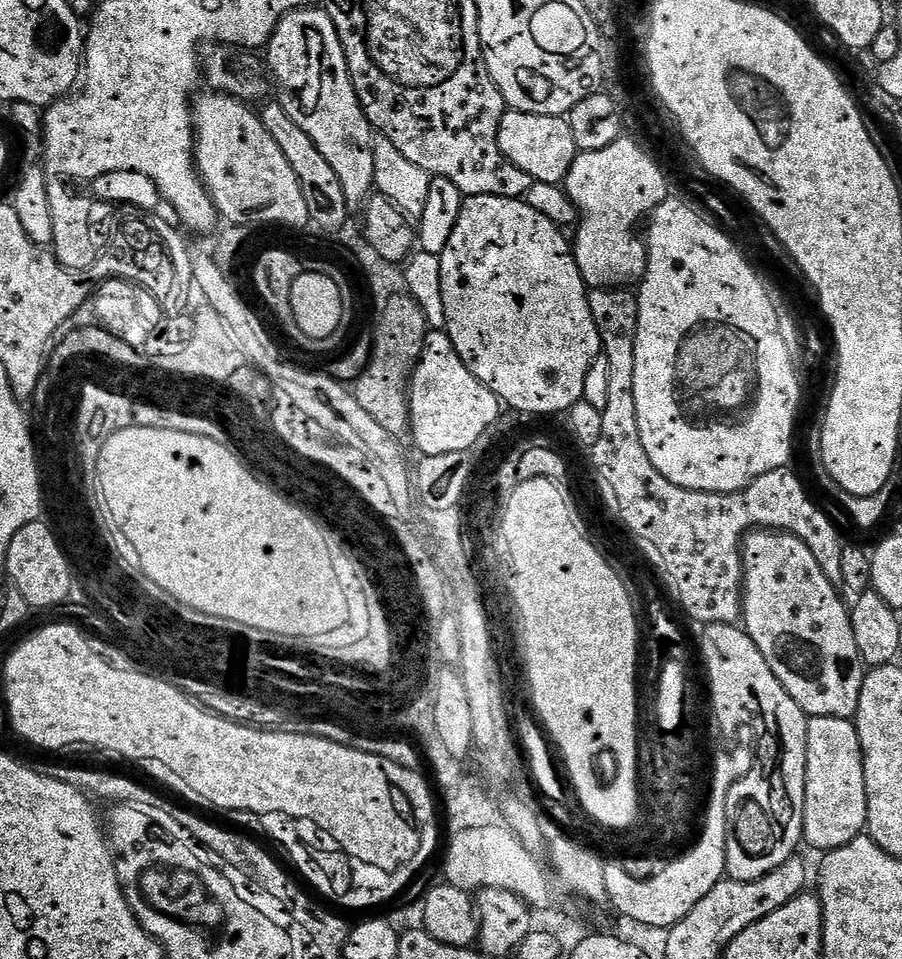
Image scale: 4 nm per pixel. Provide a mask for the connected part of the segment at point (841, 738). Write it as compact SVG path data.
M811 717L806 730L806 750L803 843L817 848L820 854L833 852L861 835L868 826L864 755L855 723L842 718Z

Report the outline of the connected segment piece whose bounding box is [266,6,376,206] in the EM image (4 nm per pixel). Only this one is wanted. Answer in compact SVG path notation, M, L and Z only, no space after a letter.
M323 7L297 8L280 20L272 36L268 39L266 53L268 64L276 75L276 80L284 88L296 92L296 100L300 108L291 109L292 116L314 138L314 146L322 153L322 158L334 166L334 174L338 174L338 182L342 182L342 194L346 194L349 205L367 201L373 195L375 184L374 174L374 129L372 123L366 118L362 106L356 97L352 79L348 73L348 63L342 50L342 42L338 38L338 30L334 22L324 11Z

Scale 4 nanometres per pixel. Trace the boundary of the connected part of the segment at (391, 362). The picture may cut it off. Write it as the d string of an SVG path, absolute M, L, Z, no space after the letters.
M408 294L393 297L385 312L379 317L380 329L374 332L372 359L368 368L354 382L354 393L359 405L388 430L395 438L407 437L412 419L408 409L408 389L412 383L412 371L420 361L424 339L429 326L419 303Z

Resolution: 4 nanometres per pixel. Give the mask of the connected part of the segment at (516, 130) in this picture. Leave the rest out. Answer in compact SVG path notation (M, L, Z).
M511 110L505 111L498 126L498 146L502 146L502 154L506 154L506 158L518 166L518 170L526 170L526 174L530 174L532 181L547 184L563 185L578 155L574 134L570 134L570 126L565 117Z

